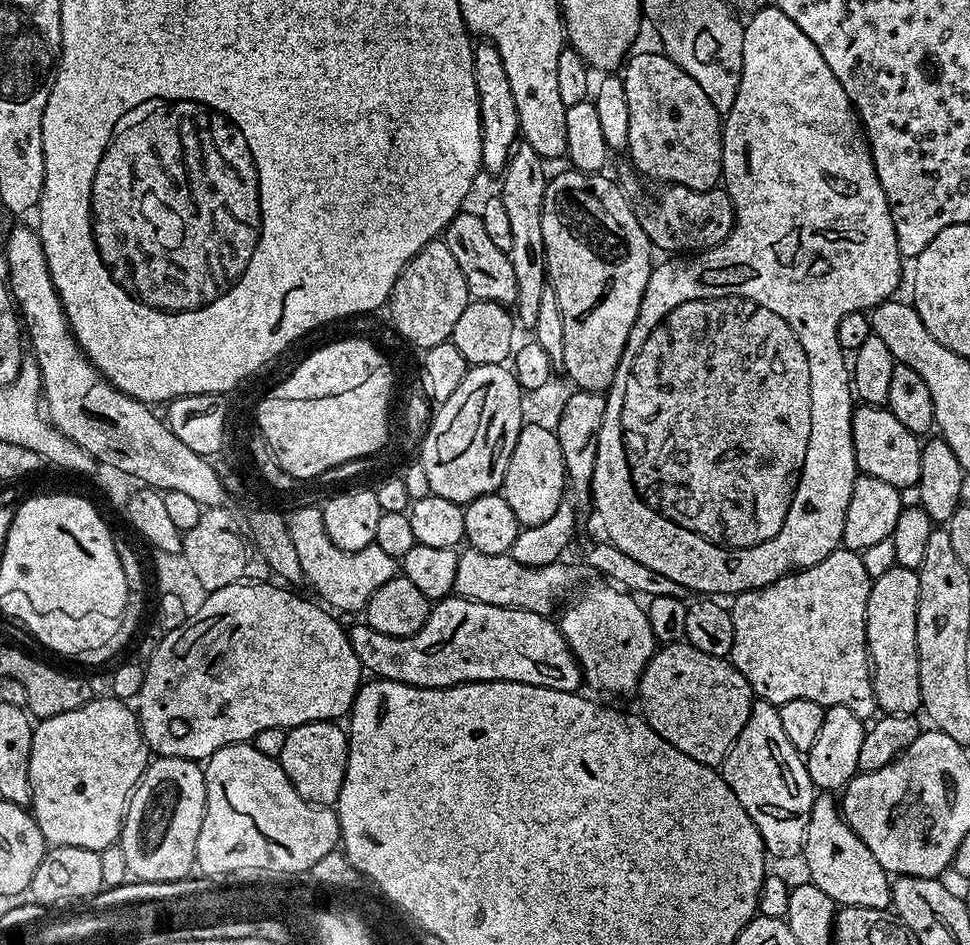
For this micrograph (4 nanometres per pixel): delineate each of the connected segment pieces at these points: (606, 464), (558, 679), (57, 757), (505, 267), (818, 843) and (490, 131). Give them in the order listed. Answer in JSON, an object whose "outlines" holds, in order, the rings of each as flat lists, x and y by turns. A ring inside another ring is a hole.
{"outlines":[[[765,6,756,9,747,17,744,24,744,41,742,42,740,85,736,91,734,106,730,106,730,110,723,117,722,139,724,142,722,184,736,211,736,224,733,226,730,235,718,246,707,248,705,252,695,253,696,264,684,264,679,258,668,258,668,268,663,268,660,263,657,263,646,282,646,290,642,294,642,302,640,303,644,308,644,312,638,312,638,318,639,320,656,320,656,316,660,316,660,312,664,312,669,316,675,308,682,306,682,302,704,300,708,296,747,296,748,299,754,302,764,304,766,310,774,310,774,314,778,314,778,318,782,318,795,330,796,336,802,342,810,362,810,446,806,446,806,462,800,471,800,481,796,483,796,492,792,495,792,505,786,514,786,522,782,522,782,530,778,530,778,534,774,534,774,538,770,538,753,548,737,548,732,551,719,544,709,543,706,538,702,538,698,534,670,522,661,512,654,511,636,493,636,487,632,481,630,466,624,449,622,422,620,421,622,402,619,395,616,394,608,396,606,414,602,418,602,430,598,430,598,454,594,458,594,478,592,479,592,494,590,497,591,507,596,507,596,512,600,515,600,524,604,527,605,534,608,535,605,536,607,543,613,544,618,550,622,550,622,554,630,554,630,558,642,562,642,566,650,566,650,570,655,570,665,578,670,578,670,582,678,582,682,586,686,586,689,593,692,594,720,594,716,592,739,594,748,592,751,588,764,588,780,576,786,576,789,572,809,568,818,562,822,562,831,552,835,552,837,548,841,547,844,538,844,527,846,526,846,506,850,506,850,494,854,490,858,469,856,467,856,455,854,454,854,438,852,437,854,389,850,375,850,364,847,359,844,361,844,348,840,345,840,323,851,312,860,312,863,308,871,310,879,306,883,300,893,299,897,295,896,287,900,284,900,263,902,263,902,257,898,250,898,238,894,234,894,222,890,218,890,206,886,202,882,182,878,182,878,174,872,161,872,149,868,147,868,138,864,134,860,117,856,115,856,110,852,107,846,90,842,90,842,82,838,82,838,78,834,78,834,70,830,70,830,66,826,66,826,58,822,58,822,54,818,54,818,46,814,46,814,42,810,42,810,38,806,38,806,34,802,34,802,30,798,30,797,24,780,8]],[[445,596,431,605,422,630,412,636,391,636,374,630,366,622,347,629,350,646,358,656,363,671,378,680,393,680,415,688,453,688,470,682,522,682,526,686,546,686,546,690,580,692,582,673,576,655,560,633,555,619,521,608,490,606,486,602,467,600,465,596]],[[105,694,101,700,87,700,82,706,78,706,78,710,54,714,54,718,46,718,33,727,30,750,30,811,49,845,57,848,82,846,82,850,100,853,102,849,119,841,120,832,124,828,124,813,128,810,128,798,150,763,150,749,144,743,137,713,128,708,131,707,125,701]],[[461,210,444,227,442,239,446,246,450,246,450,254,454,254,466,278,469,297,473,301,489,300,505,306,515,305,518,282,514,282,514,266,510,266,508,254,498,250,498,246,486,235,486,226,482,226,480,215,468,211]],[[832,794,817,795,810,810,810,826,806,826,802,861,808,867,807,879,822,894,826,894,838,906,846,908,892,908,892,883,889,873,870,854,870,846,854,834,844,820,837,797]],[[480,42,472,49,474,54,474,82,478,86,478,106,482,122,482,168,485,173,503,173,508,165,512,149,520,136,520,119,518,106,514,102,514,90,510,90,510,82,506,78,506,66,502,66,502,58,493,44]]]}

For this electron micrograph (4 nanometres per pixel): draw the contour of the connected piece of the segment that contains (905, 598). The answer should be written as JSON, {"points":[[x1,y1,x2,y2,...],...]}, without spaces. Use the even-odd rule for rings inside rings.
{"points":[[899,566,886,570,886,574,872,581,870,598,866,602,866,642,868,659,872,666,872,685,876,707,890,716,910,716,921,711,920,702,920,659,916,645,916,615,918,614,918,590,920,574,915,568]]}

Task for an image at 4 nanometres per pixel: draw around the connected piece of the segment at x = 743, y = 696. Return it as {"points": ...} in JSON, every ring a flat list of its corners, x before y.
{"points":[[681,642,679,644,665,644,657,647,650,658,650,662,640,675,640,708,646,723,654,729,670,746,682,750,694,762,702,762,709,766,719,766,724,763,730,746,742,734,742,726,746,726,746,718,750,718,752,709,752,687,742,678,742,674,723,656,702,654,692,644]]}

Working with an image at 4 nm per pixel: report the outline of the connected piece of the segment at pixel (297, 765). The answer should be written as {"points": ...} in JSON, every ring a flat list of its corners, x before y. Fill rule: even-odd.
{"points":[[324,720,286,731,286,742,278,759,294,790,298,790,298,794,309,804,332,806,340,796,348,765,348,733,339,726,339,723]]}

